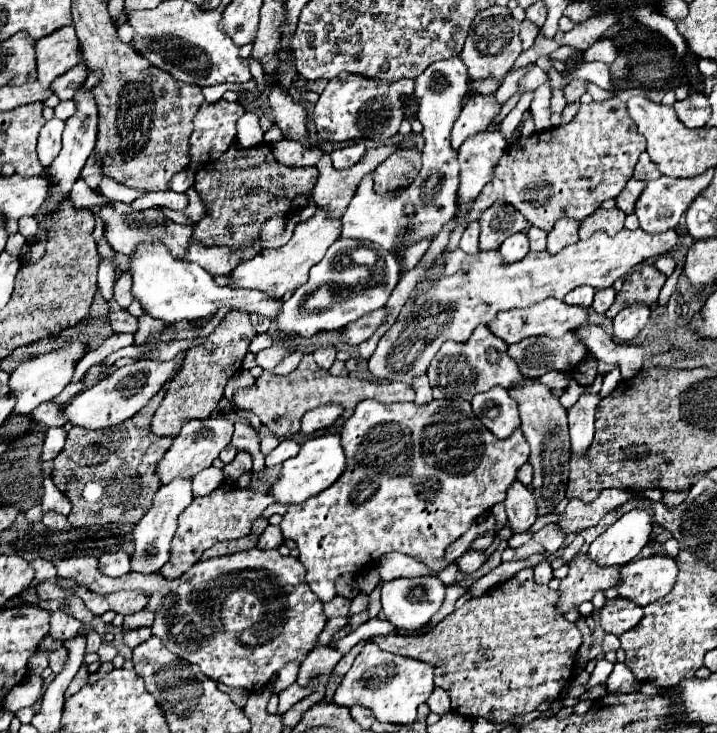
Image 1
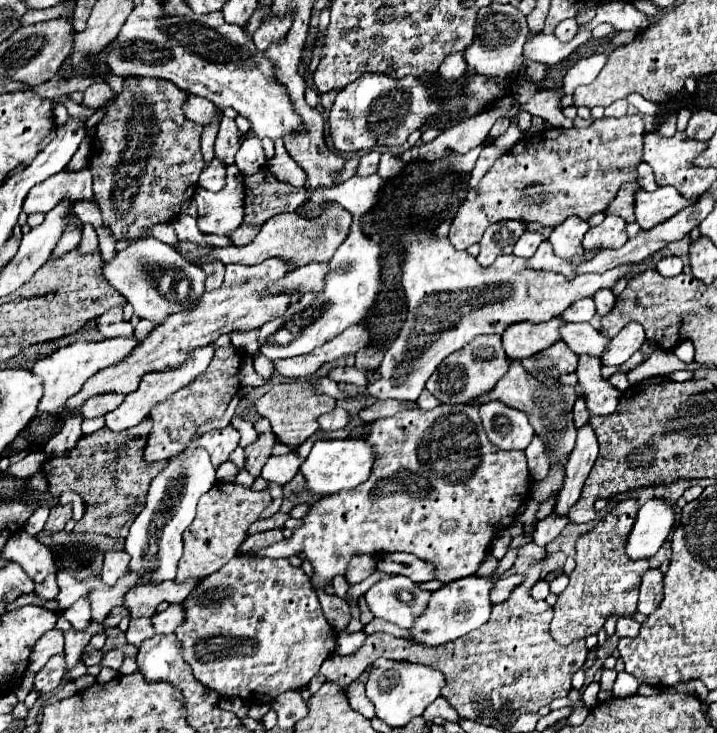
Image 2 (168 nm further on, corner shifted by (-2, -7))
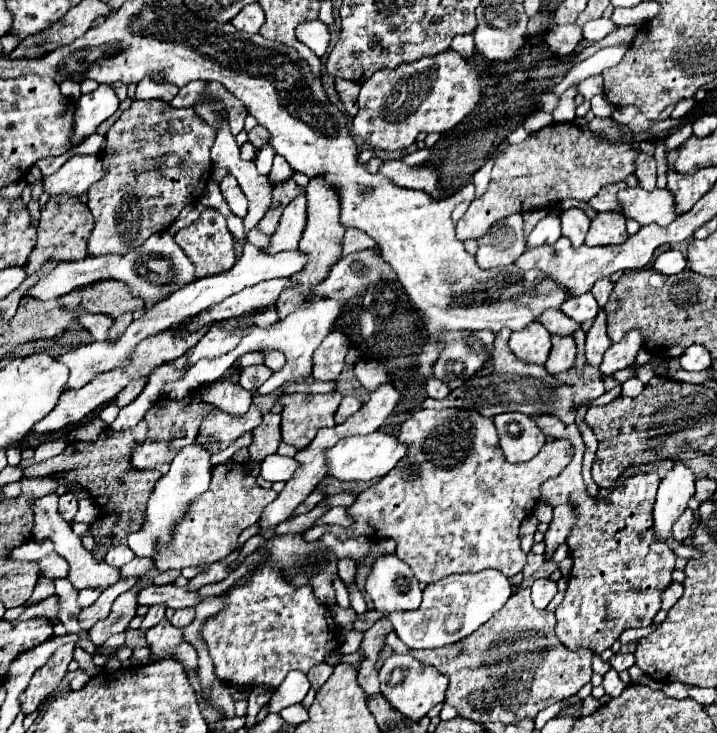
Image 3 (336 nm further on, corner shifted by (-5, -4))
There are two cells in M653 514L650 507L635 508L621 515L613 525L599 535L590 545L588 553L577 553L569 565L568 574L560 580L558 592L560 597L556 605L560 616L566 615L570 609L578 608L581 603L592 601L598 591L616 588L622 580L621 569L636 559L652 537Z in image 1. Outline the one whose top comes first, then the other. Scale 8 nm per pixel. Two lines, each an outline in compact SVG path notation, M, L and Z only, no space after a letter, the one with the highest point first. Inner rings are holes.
M648 506L624 513L592 542L587 555L600 565L629 564L651 541L652 522Z
M586 553L577 554L570 561L568 574L560 580L557 590L560 597L556 609L560 616L578 608L581 603L592 601L596 592L616 588L622 580L623 566L596 564Z

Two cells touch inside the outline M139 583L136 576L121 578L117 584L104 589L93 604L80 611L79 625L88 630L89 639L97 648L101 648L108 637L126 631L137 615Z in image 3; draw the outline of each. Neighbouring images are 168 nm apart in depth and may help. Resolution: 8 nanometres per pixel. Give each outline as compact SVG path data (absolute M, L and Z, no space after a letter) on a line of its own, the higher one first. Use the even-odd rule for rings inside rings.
M132 576L121 578L121 580L117 581L117 584L113 584L109 586L109 588L104 589L93 604L89 605L89 607L82 608L82 611L80 611L78 619L81 629L91 629L95 623L108 617L113 602L115 602L121 594L129 591L129 589L139 583L140 579L136 576Z
M136 584L133 588L129 589L129 591L121 594L121 596L113 602L108 617L95 623L91 629L88 629L89 639L97 648L101 648L108 637L127 630L131 619L137 615L140 590L140 585Z

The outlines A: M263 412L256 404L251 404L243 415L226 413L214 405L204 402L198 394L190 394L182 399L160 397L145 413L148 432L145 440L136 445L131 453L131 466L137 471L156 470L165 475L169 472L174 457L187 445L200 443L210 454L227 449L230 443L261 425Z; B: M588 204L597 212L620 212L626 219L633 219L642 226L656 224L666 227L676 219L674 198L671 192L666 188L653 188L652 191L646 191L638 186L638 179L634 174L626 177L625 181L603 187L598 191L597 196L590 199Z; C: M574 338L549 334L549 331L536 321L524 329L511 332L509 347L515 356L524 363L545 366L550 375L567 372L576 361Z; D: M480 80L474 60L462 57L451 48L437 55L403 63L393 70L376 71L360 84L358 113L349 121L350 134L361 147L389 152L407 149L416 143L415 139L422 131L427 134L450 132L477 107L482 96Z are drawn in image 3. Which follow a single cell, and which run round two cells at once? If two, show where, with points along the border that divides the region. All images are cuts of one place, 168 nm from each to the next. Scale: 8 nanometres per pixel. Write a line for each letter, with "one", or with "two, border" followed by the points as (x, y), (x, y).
A: two, border (216, 409), (210, 411), (200, 422), (195, 438), (196, 441)
B: two, border (637, 186), (623, 188), (616, 195), (620, 211)
C: two, border (550, 334), (551, 345), (549, 354), (543, 363), (544, 365)
D: one

